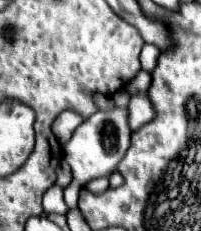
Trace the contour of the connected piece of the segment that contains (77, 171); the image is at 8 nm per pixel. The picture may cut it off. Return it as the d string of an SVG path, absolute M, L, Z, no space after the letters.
M125 90L113 94L115 100L115 108L109 112L95 112L93 116L85 118L83 124L79 124L79 128L73 132L73 138L63 146L63 158L67 160L67 164L73 170L73 182L69 188L64 189L64 201L69 208L77 208L79 198L79 188L93 180L93 178L101 178L101 176L109 176L111 172L115 172L115 168L119 166L119 162L123 160L127 148L129 148L129 136L131 130L127 126L127 102L129 102L129 94Z

